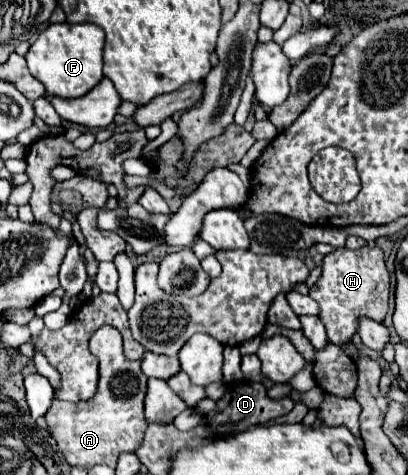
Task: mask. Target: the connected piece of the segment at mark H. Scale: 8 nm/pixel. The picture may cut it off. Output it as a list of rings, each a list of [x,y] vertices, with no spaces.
[[[362,246],[358,250],[336,248],[336,252],[324,256],[322,276],[316,286],[310,288],[310,296],[320,304],[320,320],[326,326],[328,340],[342,346],[350,344],[362,316],[372,318],[374,322],[383,322],[388,310],[388,290],[390,276],[383,251]]]

